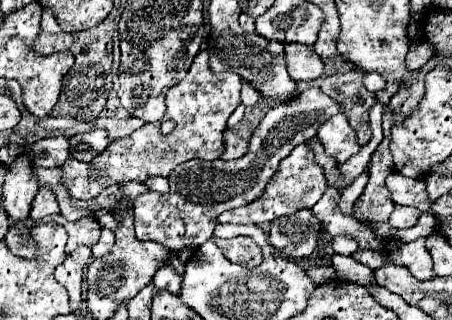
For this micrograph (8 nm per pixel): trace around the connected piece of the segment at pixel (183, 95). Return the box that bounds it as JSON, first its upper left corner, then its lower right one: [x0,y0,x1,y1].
[61,50,243,200]

